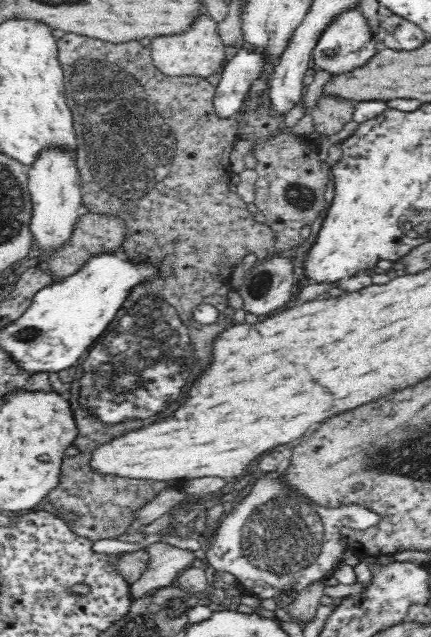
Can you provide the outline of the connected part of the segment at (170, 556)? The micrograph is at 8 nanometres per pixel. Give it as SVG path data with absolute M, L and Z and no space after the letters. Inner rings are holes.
M154 543L146 548L149 555L147 568L139 580L130 584L131 596L141 598L153 588L171 587L175 578L190 568L196 560L192 550L181 549L166 543Z

